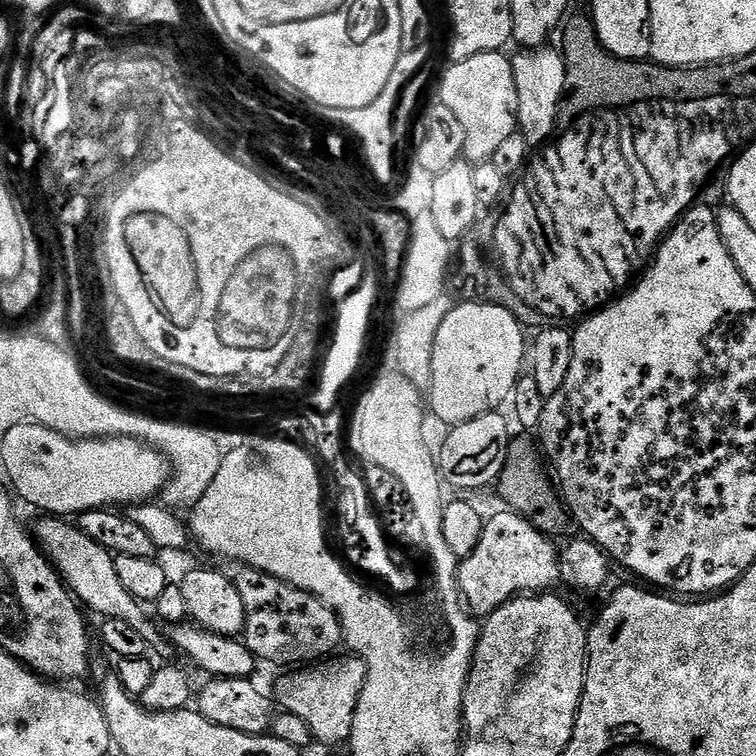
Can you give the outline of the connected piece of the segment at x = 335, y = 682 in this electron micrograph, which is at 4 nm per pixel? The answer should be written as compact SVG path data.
M344 654L344 657L332 656L323 661L314 662L293 670L288 670L280 677L272 694L275 703L286 712L298 715L312 732L313 739L319 744L326 746L345 745L348 741L350 730L353 728L354 710L357 708L358 698L361 696L362 686L365 685L366 674L365 663L360 657Z

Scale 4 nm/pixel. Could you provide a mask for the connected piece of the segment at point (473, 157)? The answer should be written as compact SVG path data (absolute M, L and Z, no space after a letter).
M503 51L474 54L474 58L466 58L449 63L444 77L440 80L439 103L450 106L458 123L462 125L464 135L463 159L469 162L488 162L510 138L510 134L517 131L516 104L518 94L514 82L514 70L511 59Z

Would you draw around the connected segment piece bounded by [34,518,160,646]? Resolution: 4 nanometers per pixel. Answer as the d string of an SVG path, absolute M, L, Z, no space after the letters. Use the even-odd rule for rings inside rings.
M44 518L37 528L34 528L34 536L43 553L52 561L53 568L60 573L60 579L64 581L69 592L89 613L97 612L104 620L122 618L129 626L134 626L142 638L146 638L149 646L156 646L160 640L160 632L148 621L144 613L145 605L128 593L126 586L118 579L116 569L116 556L107 548L98 546L94 538L90 538L75 523L67 524L64 518Z

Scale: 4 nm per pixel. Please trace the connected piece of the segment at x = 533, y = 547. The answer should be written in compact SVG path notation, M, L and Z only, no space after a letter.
M503 510L485 519L482 538L474 554L463 557L458 564L460 595L473 616L487 618L495 608L518 594L544 594L561 583L558 548L534 525L517 512Z

